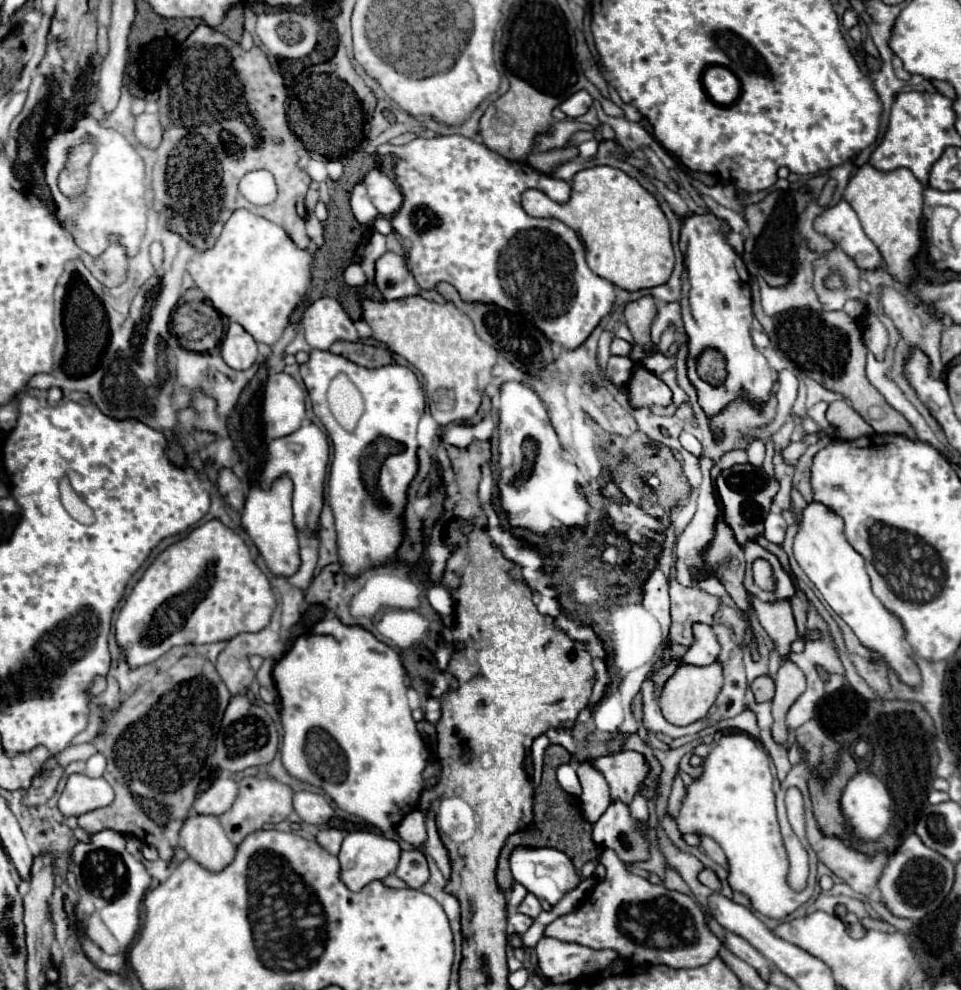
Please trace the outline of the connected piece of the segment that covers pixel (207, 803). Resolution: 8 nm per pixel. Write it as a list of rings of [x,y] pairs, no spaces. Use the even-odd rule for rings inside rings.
[[[224,773],[212,783],[212,787],[206,793],[202,793],[194,801],[194,813],[220,817],[224,811],[228,811],[228,807],[232,807],[236,795],[238,795],[238,783],[232,779],[232,775]]]

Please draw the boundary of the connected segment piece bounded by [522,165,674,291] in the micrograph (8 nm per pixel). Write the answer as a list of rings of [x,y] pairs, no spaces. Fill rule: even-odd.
[[[598,165],[578,171],[572,179],[572,195],[566,203],[552,203],[542,191],[528,189],[522,207],[532,217],[558,217],[568,223],[586,247],[590,269],[626,291],[656,287],[668,281],[674,267],[674,249],[668,221],[658,201],[620,169]]]

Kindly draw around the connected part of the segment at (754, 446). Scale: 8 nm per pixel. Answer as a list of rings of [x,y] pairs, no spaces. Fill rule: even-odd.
[[[760,439],[752,441],[752,443],[748,445],[746,453],[748,453],[748,459],[750,459],[752,465],[756,465],[756,467],[762,465],[762,461],[764,461],[764,453],[766,453],[766,445],[764,445],[764,441],[760,441]]]

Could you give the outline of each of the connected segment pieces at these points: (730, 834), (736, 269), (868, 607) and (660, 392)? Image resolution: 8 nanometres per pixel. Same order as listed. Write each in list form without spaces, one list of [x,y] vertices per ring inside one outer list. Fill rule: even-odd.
[[[732,733],[718,739],[702,767],[702,775],[686,787],[686,795],[676,819],[678,829],[682,833],[700,833],[712,837],[724,849],[730,863],[728,881],[732,889],[748,895],[758,913],[772,919],[788,917],[812,897],[816,875],[814,881],[810,879],[810,887],[806,887],[802,893],[794,893],[786,885],[788,859],[776,821],[768,755],[752,737]]]
[[[712,213],[684,217],[682,229],[680,229],[680,245],[684,249],[684,261],[688,269],[688,281],[690,281],[690,309],[692,309],[692,317],[700,331],[698,339],[688,341],[688,349],[690,349],[687,359],[688,377],[698,389],[698,401],[702,409],[706,411],[706,415],[716,415],[728,401],[736,397],[748,397],[754,403],[764,403],[774,385],[768,363],[762,357],[762,353],[756,351],[756,347],[752,345],[750,333],[748,333],[752,325],[752,303],[750,303],[750,283],[748,283],[750,275],[746,271],[742,257],[736,255],[736,251],[726,243],[726,231],[728,227],[720,219],[716,219]],[[704,351],[722,351],[722,357],[726,361],[726,379],[722,385],[710,385],[708,381],[700,379],[696,367],[698,367],[698,357]]]
[[[808,503],[802,511],[798,533],[794,537],[794,557],[810,581],[820,589],[826,603],[854,629],[858,639],[866,647],[878,651],[886,665],[892,667],[904,679],[904,683],[916,687],[920,683],[920,673],[916,663],[910,659],[910,651],[906,649],[902,623],[874,597],[870,589],[870,577],[864,569],[864,559],[846,541],[844,521],[840,515],[824,503]]]
[[[642,365],[632,367],[632,377],[626,383],[626,395],[632,407],[666,407],[672,403],[670,387]]]

